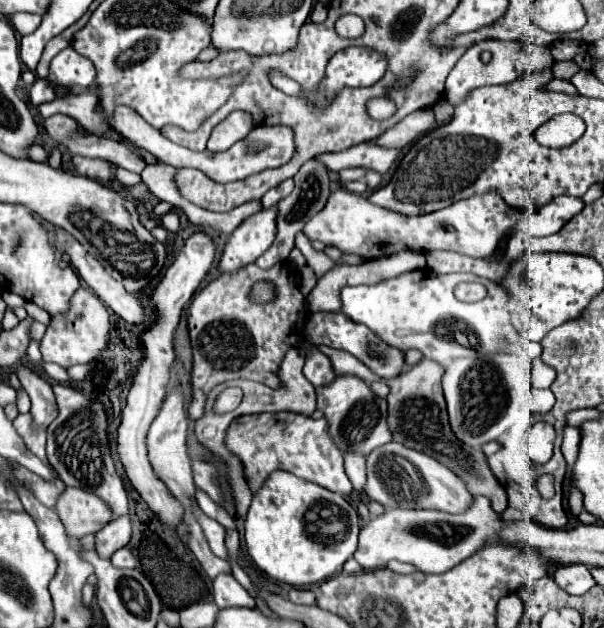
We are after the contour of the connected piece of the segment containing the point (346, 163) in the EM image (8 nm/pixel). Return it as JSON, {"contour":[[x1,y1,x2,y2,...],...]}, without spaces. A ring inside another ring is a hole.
{"contour":[[361,143,347,151,317,155,315,159,323,163,329,171,341,171,345,167,365,167,379,173,387,173,399,157,399,153,401,149,389,149,375,143]]}

